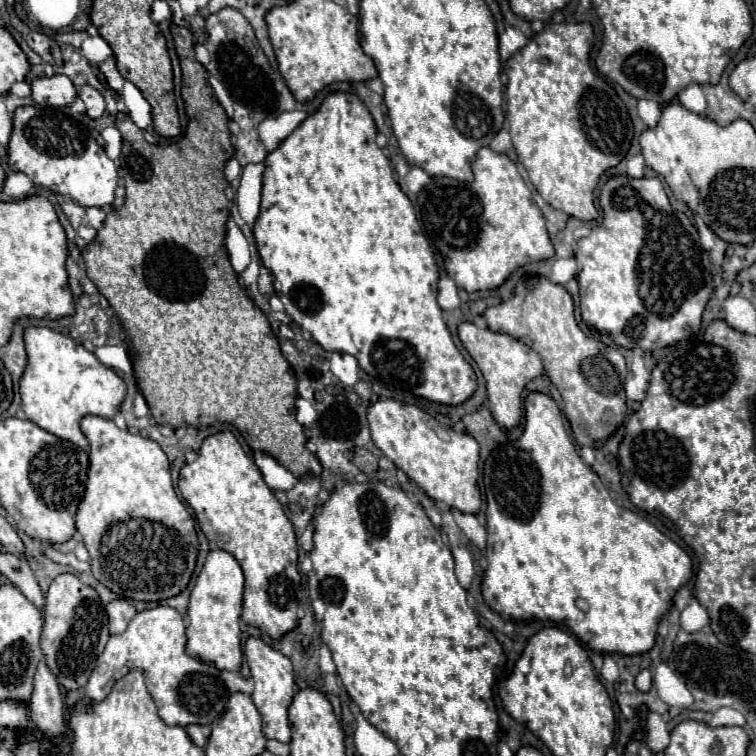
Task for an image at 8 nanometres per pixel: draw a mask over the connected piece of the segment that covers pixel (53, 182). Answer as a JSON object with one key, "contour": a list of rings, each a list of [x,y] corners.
{"contour":[[[19,107],[13,115],[13,131],[7,147],[9,165],[25,173],[35,185],[49,187],[83,207],[111,205],[117,187],[117,165],[105,155],[103,147],[85,127],[51,107]]]}

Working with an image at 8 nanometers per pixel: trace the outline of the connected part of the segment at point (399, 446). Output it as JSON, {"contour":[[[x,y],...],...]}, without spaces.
{"contour":[[[377,399],[371,403],[367,409],[367,421],[373,443],[435,503],[459,509],[463,513],[479,511],[479,443],[469,433],[459,433],[455,429],[443,427],[423,409],[397,399]]]}

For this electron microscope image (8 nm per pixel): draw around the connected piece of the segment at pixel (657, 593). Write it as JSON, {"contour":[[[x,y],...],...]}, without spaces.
{"contour":[[[531,391],[525,397],[525,425],[523,425],[523,433],[517,441],[507,441],[503,445],[497,445],[489,457],[485,459],[483,465],[483,485],[485,485],[485,497],[487,497],[487,569],[483,573],[483,581],[481,581],[481,593],[485,597],[485,603],[497,611],[505,621],[527,621],[527,619],[541,619],[541,621],[551,621],[555,625],[567,627],[571,633],[575,633],[583,643],[587,643],[593,651],[599,653],[623,653],[623,655],[637,655],[637,653],[645,653],[653,647],[655,643],[655,635],[657,635],[657,623],[661,619],[661,615],[667,613],[671,597],[675,595],[675,591],[687,583],[687,579],[691,577],[691,559],[689,555],[677,545],[673,543],[667,535],[663,535],[653,523],[649,523],[645,517],[641,517],[639,513],[633,513],[625,507],[619,507],[609,491],[605,489],[605,485],[601,483],[601,479],[597,477],[597,473],[585,465],[581,461],[581,457],[575,451],[575,445],[571,443],[565,425],[563,425],[563,417],[561,411],[557,407],[557,403],[539,391]]]}

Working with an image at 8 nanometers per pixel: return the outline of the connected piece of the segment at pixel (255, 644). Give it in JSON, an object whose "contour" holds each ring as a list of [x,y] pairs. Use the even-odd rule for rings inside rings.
{"contour":[[[249,637],[245,643],[245,659],[251,669],[251,679],[253,679],[253,693],[251,699],[255,707],[261,713],[263,719],[263,733],[267,739],[277,739],[281,743],[291,741],[289,733],[289,721],[287,721],[287,707],[295,695],[295,681],[293,681],[293,665],[291,661],[275,651],[271,645],[267,645],[261,637]]]}

